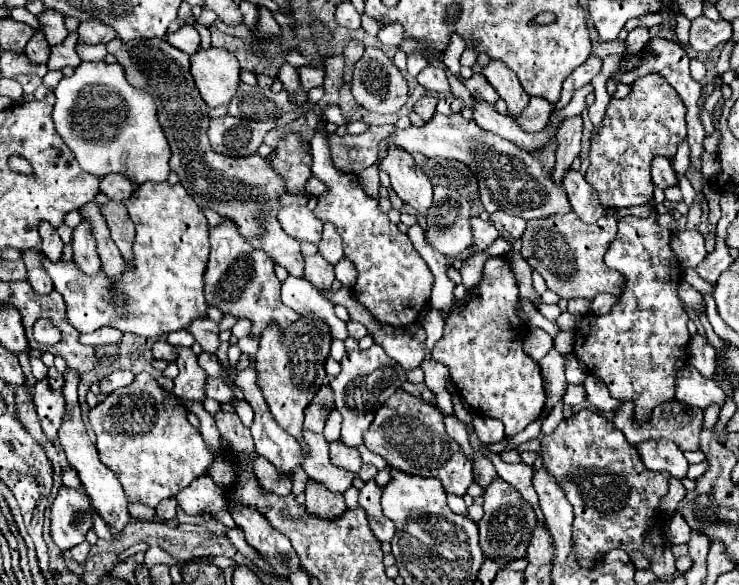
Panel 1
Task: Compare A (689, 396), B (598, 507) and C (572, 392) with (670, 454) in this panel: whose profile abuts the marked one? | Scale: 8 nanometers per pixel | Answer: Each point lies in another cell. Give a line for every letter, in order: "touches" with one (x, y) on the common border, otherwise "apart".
A: apart
B: touches (649, 468)
C: apart

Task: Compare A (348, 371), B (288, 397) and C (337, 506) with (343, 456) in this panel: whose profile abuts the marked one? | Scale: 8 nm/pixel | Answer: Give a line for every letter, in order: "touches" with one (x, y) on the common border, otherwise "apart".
A: touches (349, 445)
B: apart
C: apart

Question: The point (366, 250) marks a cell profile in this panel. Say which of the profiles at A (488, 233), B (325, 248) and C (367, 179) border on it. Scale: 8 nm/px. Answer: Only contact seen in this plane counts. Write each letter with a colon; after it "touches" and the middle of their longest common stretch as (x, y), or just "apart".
A: apart
B: touches (339, 236)
C: touches (364, 190)

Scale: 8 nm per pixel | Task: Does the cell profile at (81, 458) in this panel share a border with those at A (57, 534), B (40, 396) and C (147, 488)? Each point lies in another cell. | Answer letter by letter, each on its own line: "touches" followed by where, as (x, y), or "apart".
A: touches (90, 501)
B: touches (63, 413)
C: touches (113, 473)

